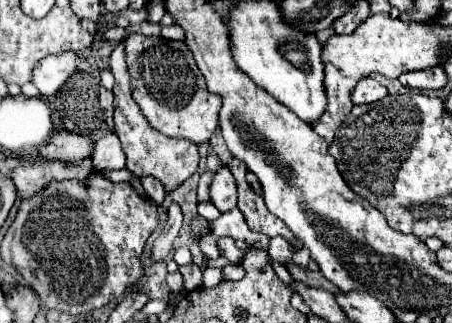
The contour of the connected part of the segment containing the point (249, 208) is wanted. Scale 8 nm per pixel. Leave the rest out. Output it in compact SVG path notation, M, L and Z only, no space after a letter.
M229 159L229 169L235 177L235 183L237 183L237 191L239 191L239 211L245 215L245 221L247 225L253 229L253 231L261 231L269 237L277 237L281 235L283 239L287 239L289 243L293 243L295 247L303 247L303 243L299 239L293 237L293 233L283 225L283 221L279 221L279 217L275 217L273 213L269 213L263 197L259 197L257 193L253 193L251 185L245 181L245 173L247 173L247 167L243 165L243 161L239 159Z

